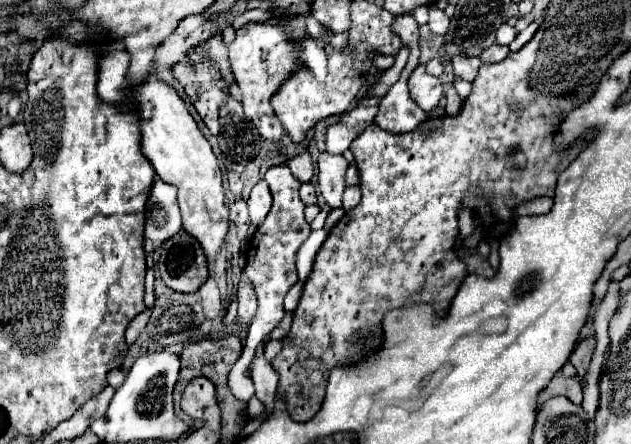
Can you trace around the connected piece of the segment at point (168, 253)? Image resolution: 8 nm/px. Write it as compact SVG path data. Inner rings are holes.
M184 230L164 244L160 264L164 284L176 292L196 292L208 278L202 246Z

